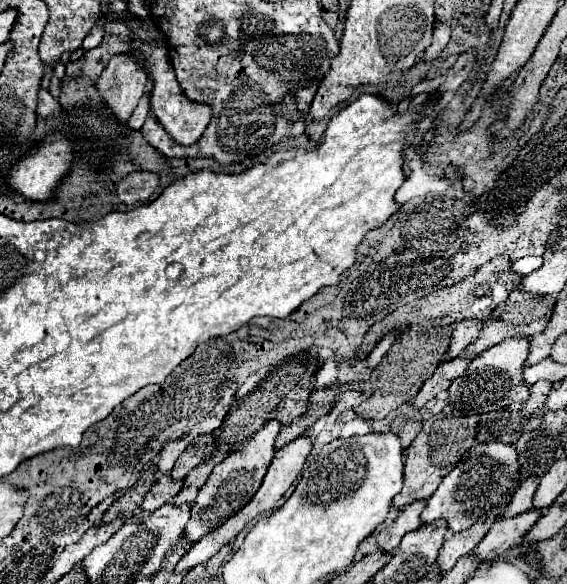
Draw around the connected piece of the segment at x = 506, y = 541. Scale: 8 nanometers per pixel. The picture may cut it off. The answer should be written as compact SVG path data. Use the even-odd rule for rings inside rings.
M530 509L512 519L496 521L494 527L484 535L484 539L472 549L470 555L480 557L482 561L492 561L500 557L504 551L522 543L524 533L530 531L530 527L538 521L538 517L540 517L540 511Z

